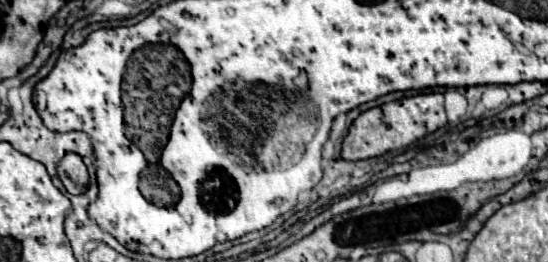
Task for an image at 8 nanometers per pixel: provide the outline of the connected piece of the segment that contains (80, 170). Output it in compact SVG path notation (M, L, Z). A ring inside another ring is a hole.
M67 153L59 167L57 167L57 175L61 179L61 183L65 185L67 193L71 195L81 195L87 191L89 185L89 175L87 175L87 167L81 161L81 157L77 153Z

